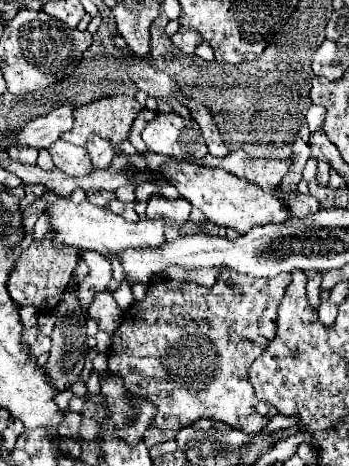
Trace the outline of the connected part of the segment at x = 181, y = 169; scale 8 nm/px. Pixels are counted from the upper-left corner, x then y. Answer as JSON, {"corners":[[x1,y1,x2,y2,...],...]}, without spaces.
{"corners":[[171,159,163,169,163,173,169,177,169,183,177,187,181,197,185,197,199,211,203,211,211,223,219,227,231,227,241,235,255,225,283,223,291,215,281,199,275,199,275,195,265,193,261,187,255,187,247,179,227,173,221,167,211,169]]}

